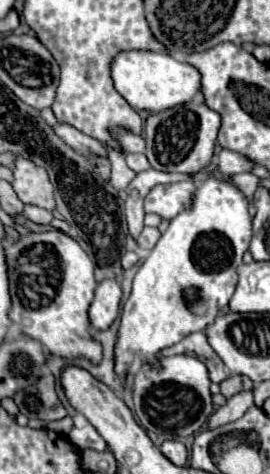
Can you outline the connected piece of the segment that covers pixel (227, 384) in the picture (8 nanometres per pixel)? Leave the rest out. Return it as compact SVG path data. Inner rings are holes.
M228 376L224 382L220 382L220 392L230 398L230 394L236 394L238 390L252 390L252 380L246 376Z

